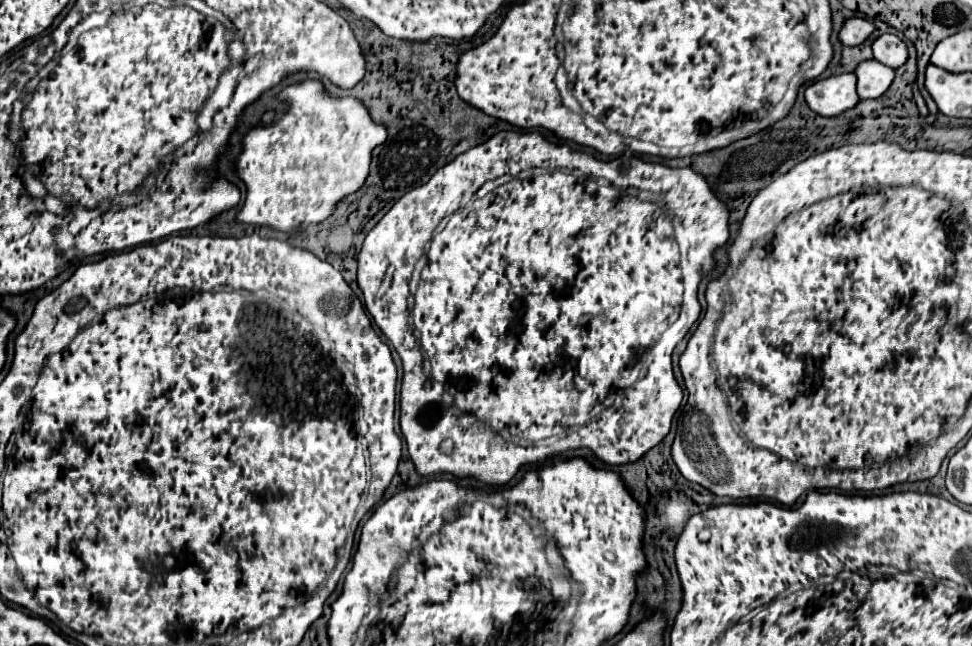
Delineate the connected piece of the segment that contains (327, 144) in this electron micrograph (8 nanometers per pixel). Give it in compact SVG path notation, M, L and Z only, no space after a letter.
M303 81L287 87L281 99L289 101L289 113L271 125L253 127L245 135L243 153L237 157L237 175L247 185L247 199L237 219L243 223L269 225L279 231L299 231L309 223L321 223L333 211L333 205L347 193L357 191L369 173L371 151L387 139L383 125L371 121L361 101L353 97L329 97L319 81Z

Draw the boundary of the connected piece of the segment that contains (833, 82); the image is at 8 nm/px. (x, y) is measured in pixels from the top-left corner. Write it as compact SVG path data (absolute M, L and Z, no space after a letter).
M841 73L825 79L817 79L805 87L807 105L825 117L835 117L845 109L851 109L859 103L855 91L855 75Z

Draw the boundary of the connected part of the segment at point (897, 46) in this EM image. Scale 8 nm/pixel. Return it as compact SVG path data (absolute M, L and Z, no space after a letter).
M879 35L871 41L871 51L877 61L887 67L901 67L907 61L907 47L897 35Z

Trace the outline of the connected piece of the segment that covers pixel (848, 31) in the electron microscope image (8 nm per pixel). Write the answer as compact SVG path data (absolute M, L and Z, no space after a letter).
M853 17L853 19L847 19L841 25L837 37L839 37L839 41L843 45L859 45L859 43L863 43L863 41L869 39L871 31L873 31L873 25L869 21Z

